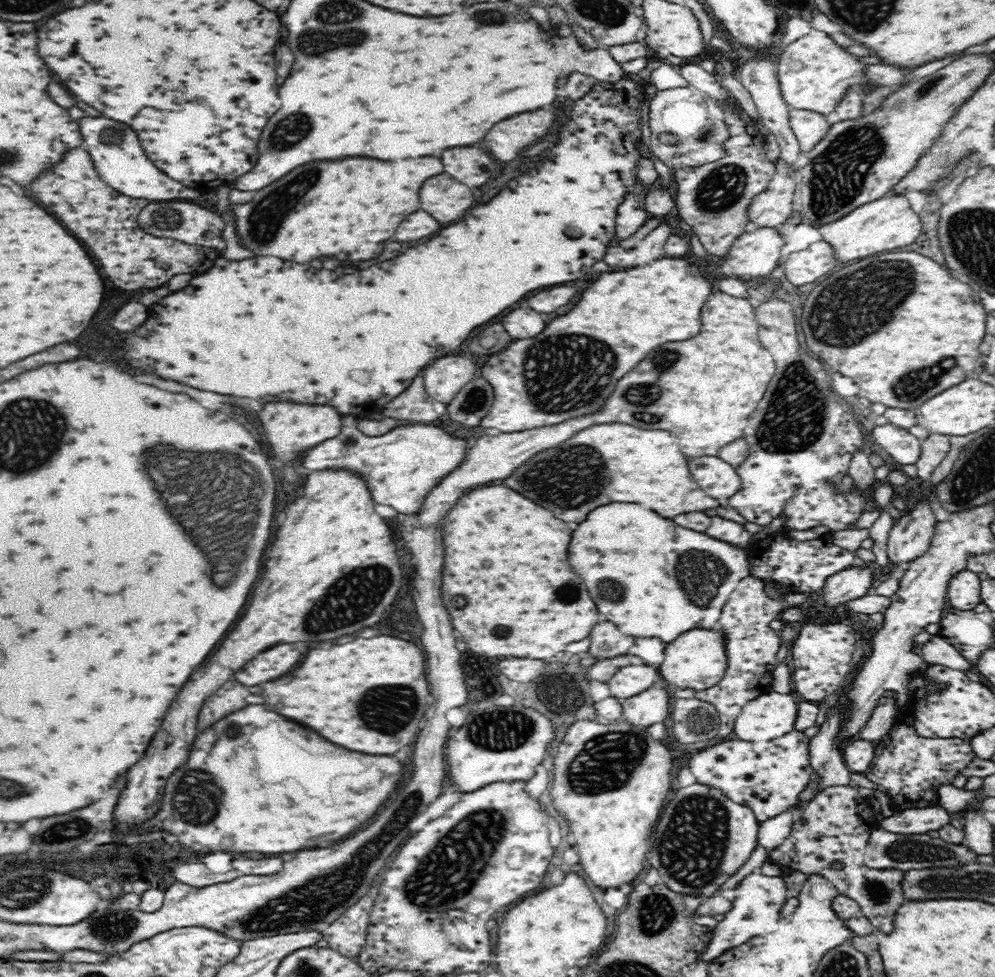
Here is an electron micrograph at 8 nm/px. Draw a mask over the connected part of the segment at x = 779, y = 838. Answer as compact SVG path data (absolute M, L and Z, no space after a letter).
M802 809L788 810L779 816L770 818L759 824L757 832L758 844L771 851L780 846L789 835L792 823L803 813Z

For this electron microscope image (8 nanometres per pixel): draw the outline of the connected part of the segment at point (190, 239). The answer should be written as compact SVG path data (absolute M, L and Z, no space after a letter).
M188 199L173 201L151 201L137 214L137 224L158 238L171 238L186 244L200 245L216 249L219 252L225 249L226 241L222 237L224 223L220 214L199 204L194 204Z

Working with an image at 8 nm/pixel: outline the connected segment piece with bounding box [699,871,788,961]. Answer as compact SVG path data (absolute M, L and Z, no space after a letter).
M754 871L734 889L734 894L735 900L731 903L730 912L719 918L713 928L711 941L699 959L713 961L731 948L746 944L752 938L766 936L778 929L780 920L783 919L782 906L788 900L783 875L766 876L760 871Z

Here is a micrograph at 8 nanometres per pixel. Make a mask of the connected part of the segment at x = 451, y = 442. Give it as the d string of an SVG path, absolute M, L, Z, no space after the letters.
M354 413L343 415L340 434L303 450L297 456L298 467L305 473L332 467L342 467L354 473L360 473L368 481L368 486L372 488L372 494L374 494L372 497L378 504L392 506L398 513L409 515L417 513L424 502L425 496L433 488L436 488L450 472L454 472L464 465L464 460L468 456L468 450L470 449L468 440L448 434L440 426L428 426L428 424L414 424L402 421L395 424L390 432L382 436L372 437L366 436L358 430L357 425L363 419L364 417L357 416Z

